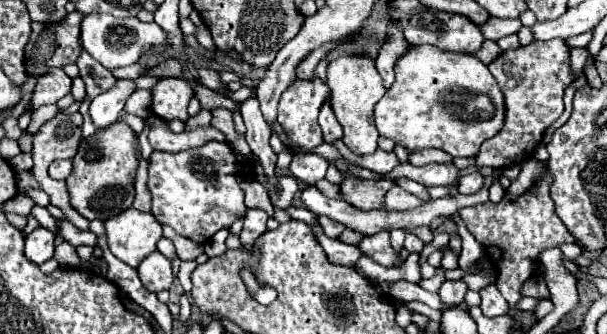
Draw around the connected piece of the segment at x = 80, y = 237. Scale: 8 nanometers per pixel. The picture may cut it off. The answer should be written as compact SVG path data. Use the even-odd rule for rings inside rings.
M58 219L58 231L56 233L62 235L74 247L78 247L78 245L92 245L92 247L96 247L96 235L92 231L80 231L78 227L74 227L66 219Z

